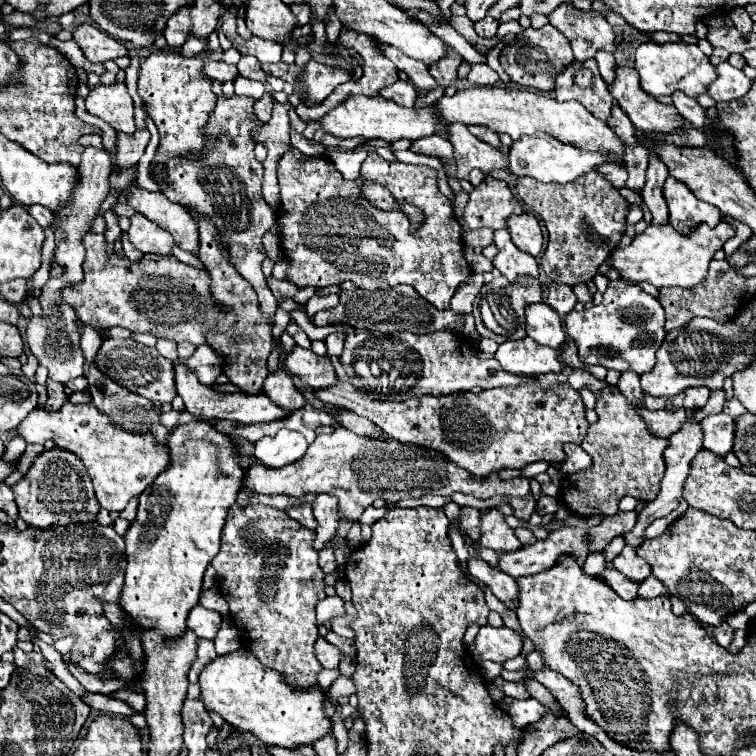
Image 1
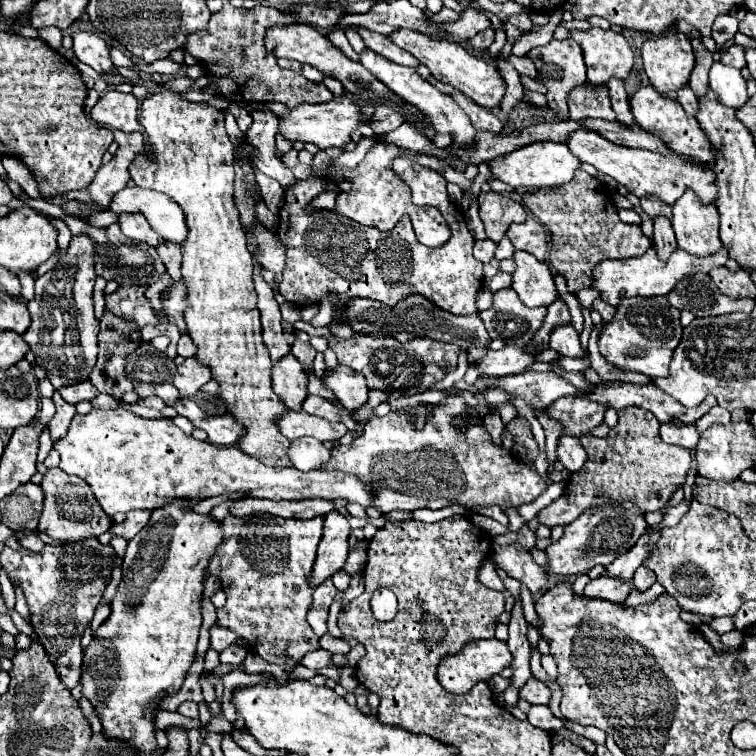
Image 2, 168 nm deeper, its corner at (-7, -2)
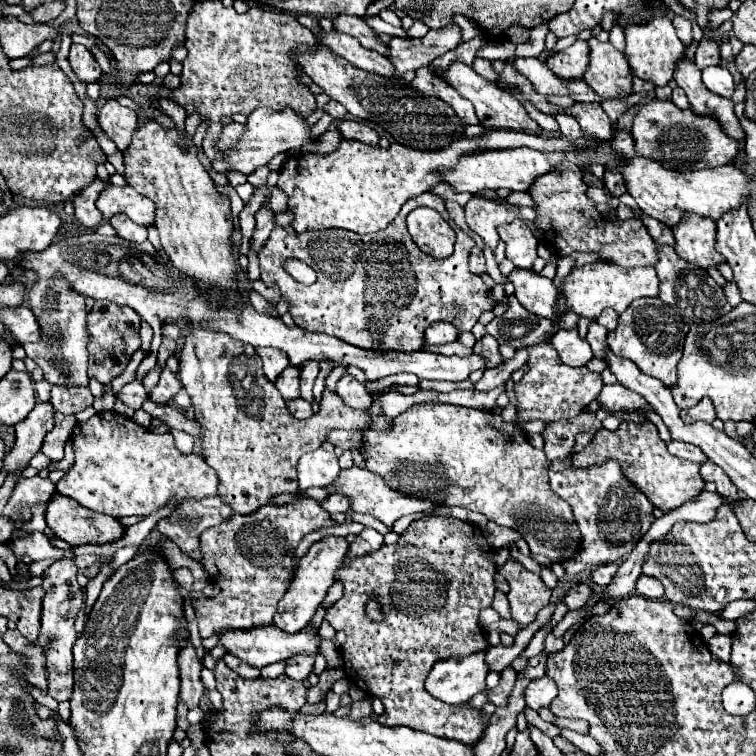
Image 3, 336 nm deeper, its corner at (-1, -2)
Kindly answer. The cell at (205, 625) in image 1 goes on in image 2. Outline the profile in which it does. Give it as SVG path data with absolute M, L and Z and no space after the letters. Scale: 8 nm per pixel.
M211 626L211 648L217 652L223 652L225 648L229 648L231 644L237 644L237 636L235 632L221 628L221 626Z

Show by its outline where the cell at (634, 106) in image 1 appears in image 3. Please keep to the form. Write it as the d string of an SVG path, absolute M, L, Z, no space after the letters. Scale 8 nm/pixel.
M651 100L639 108L631 128L635 150L641 156L659 160L673 170L703 170L729 164L739 150L739 142L725 136L721 126L709 116L697 116L691 110L679 110L671 100Z

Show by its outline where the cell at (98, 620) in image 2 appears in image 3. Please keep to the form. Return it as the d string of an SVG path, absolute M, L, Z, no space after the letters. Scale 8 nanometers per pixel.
M125 546L117 551L117 554L113 554L113 560L109 563L109 566L113 570L117 570L119 566L127 563L138 552L137 546Z

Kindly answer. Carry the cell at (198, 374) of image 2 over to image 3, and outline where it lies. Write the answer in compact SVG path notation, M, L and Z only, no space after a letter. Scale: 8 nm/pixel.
M165 366L161 372L159 384L151 390L151 400L153 402L169 402L181 388L183 388L183 384L181 384L179 376Z

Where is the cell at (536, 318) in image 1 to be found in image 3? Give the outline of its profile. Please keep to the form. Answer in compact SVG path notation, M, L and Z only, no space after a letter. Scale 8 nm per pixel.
M559 330L551 338L551 344L567 366L585 366L593 358L591 346L579 338L577 330Z

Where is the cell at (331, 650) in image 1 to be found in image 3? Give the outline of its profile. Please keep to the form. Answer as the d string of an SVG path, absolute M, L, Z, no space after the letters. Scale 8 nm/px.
M293 656L287 660L287 670L285 674L289 674L293 680L305 680L311 672L313 672L313 664L315 664L315 656Z

